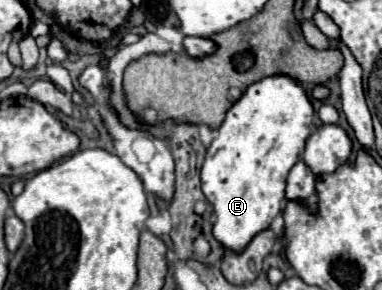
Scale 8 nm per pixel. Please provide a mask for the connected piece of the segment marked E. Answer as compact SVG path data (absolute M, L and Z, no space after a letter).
M287 75L253 83L227 111L201 167L201 189L213 207L213 237L223 249L241 253L281 213L287 173L303 153L313 115L305 89Z

